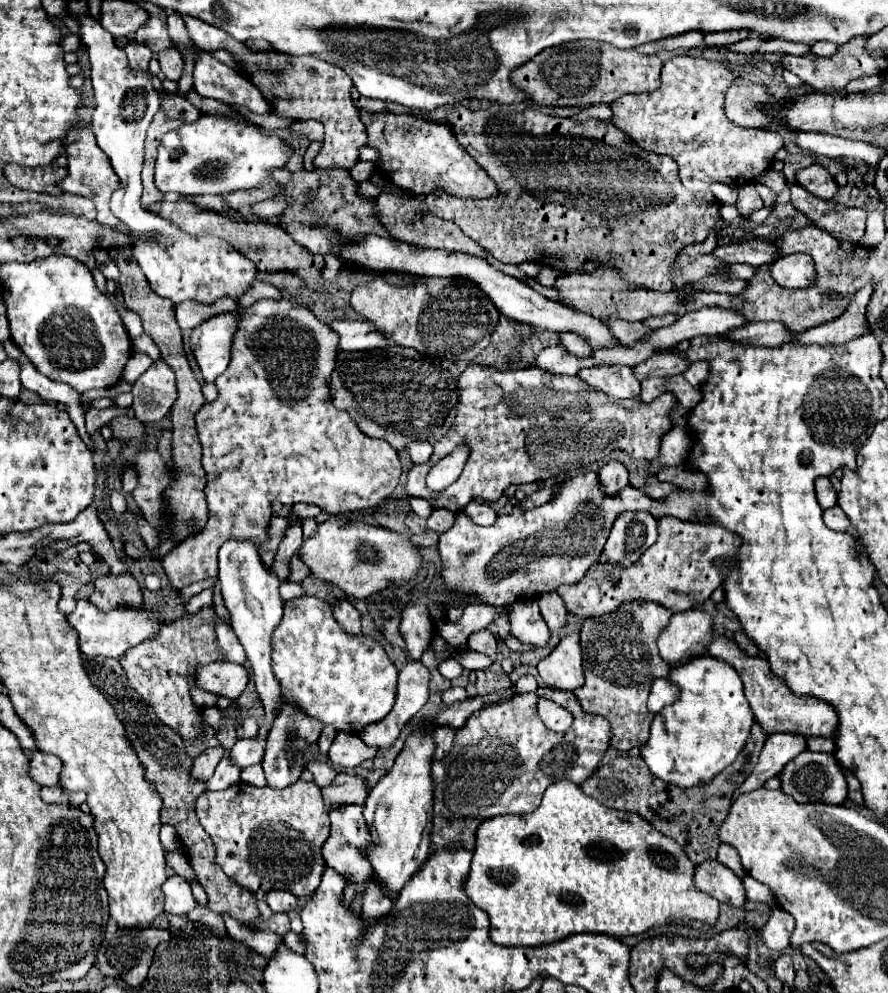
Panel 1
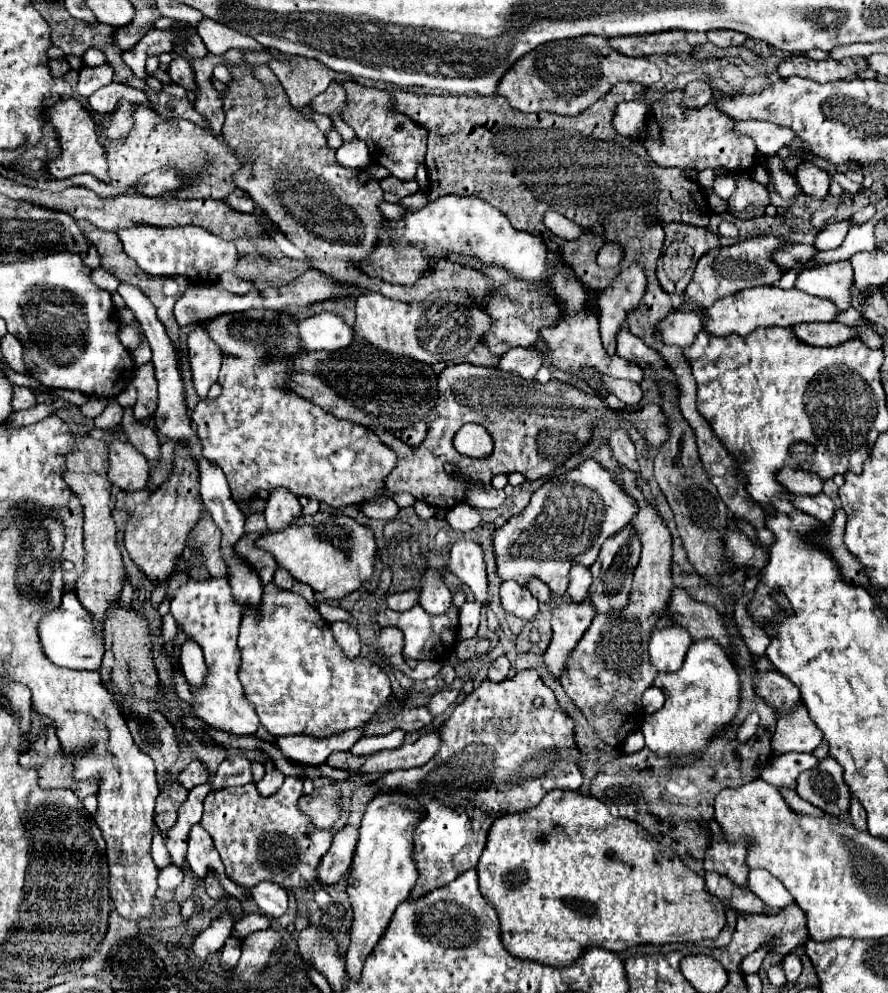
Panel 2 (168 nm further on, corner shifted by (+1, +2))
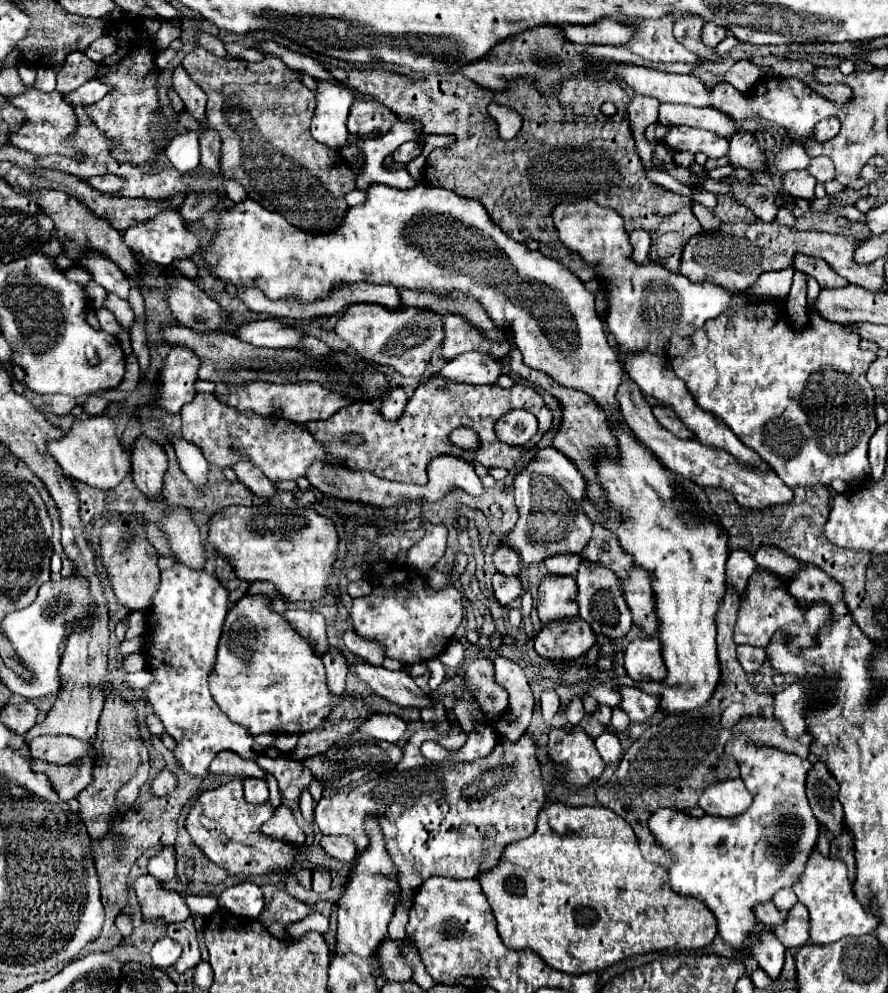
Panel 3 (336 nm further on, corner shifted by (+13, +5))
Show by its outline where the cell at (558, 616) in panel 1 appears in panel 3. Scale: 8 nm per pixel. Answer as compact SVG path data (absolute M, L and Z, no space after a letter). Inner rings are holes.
M497 545L495 553L493 553L493 563L495 563L497 571L501 571L505 575L519 575L519 557L509 547Z

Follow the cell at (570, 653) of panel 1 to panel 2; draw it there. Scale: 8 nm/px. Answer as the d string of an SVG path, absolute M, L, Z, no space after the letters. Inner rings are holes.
M559 602L553 608L553 638L543 654L547 670L559 678L565 672L569 654L573 652L575 644L581 640L583 632L589 628L591 620L595 616L595 606L591 602Z

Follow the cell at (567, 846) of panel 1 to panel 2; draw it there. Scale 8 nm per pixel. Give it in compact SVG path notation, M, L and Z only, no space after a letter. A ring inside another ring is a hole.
M555 790L531 812L495 820L477 872L479 890L499 912L501 940L507 952L549 966L567 966L589 946L621 952L637 944L699 942L717 938L725 926L725 906L705 892L701 874L691 872L675 852L663 852L641 824L613 818L599 800L581 792Z

